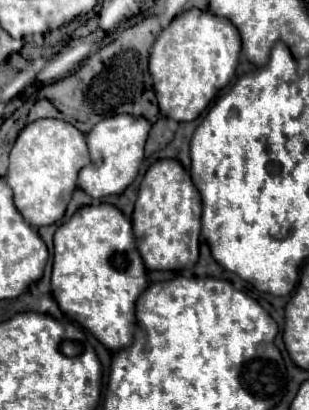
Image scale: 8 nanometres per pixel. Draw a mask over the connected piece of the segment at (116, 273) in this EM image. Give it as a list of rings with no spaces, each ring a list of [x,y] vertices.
[[[108,203],[80,207],[54,233],[52,295],[60,309],[88,329],[106,349],[120,351],[134,335],[134,305],[146,289],[146,267],[134,243],[130,221]]]

